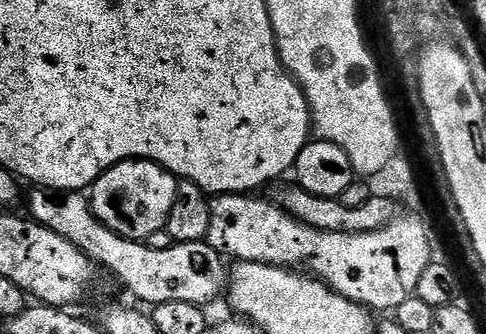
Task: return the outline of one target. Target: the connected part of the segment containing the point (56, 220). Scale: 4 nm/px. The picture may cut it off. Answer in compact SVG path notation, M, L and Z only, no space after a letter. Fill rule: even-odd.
M33 189L29 195L29 211L33 222L67 237L98 268L110 271L135 298L136 302L153 307L167 301L187 301L187 305L205 307L227 291L227 263L220 251L207 241L203 243L174 243L171 249L151 249L148 242L128 239L103 225L95 217L88 194L79 191Z

